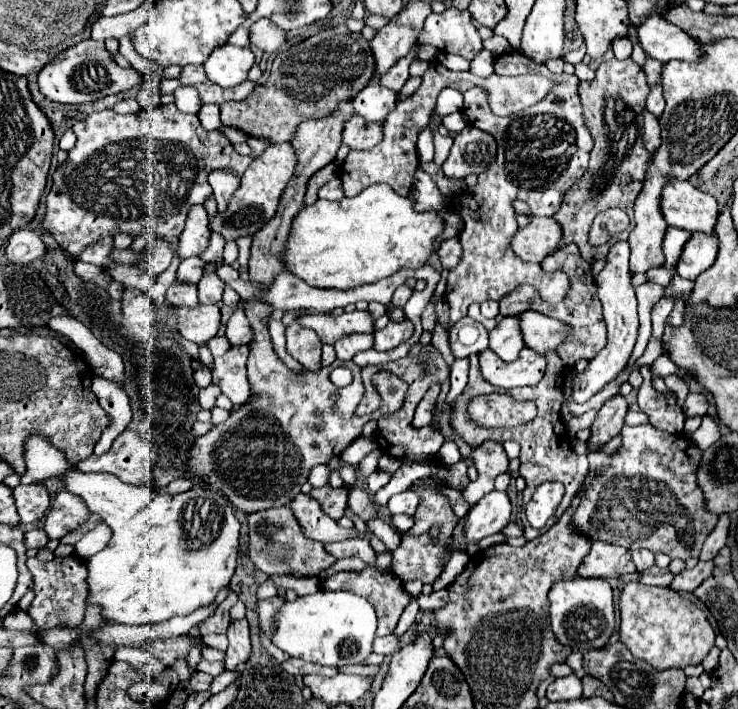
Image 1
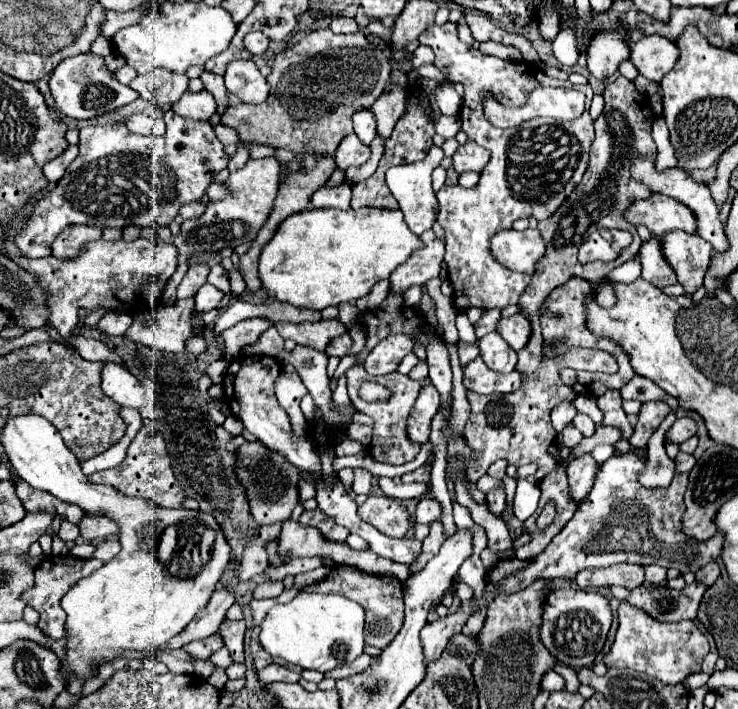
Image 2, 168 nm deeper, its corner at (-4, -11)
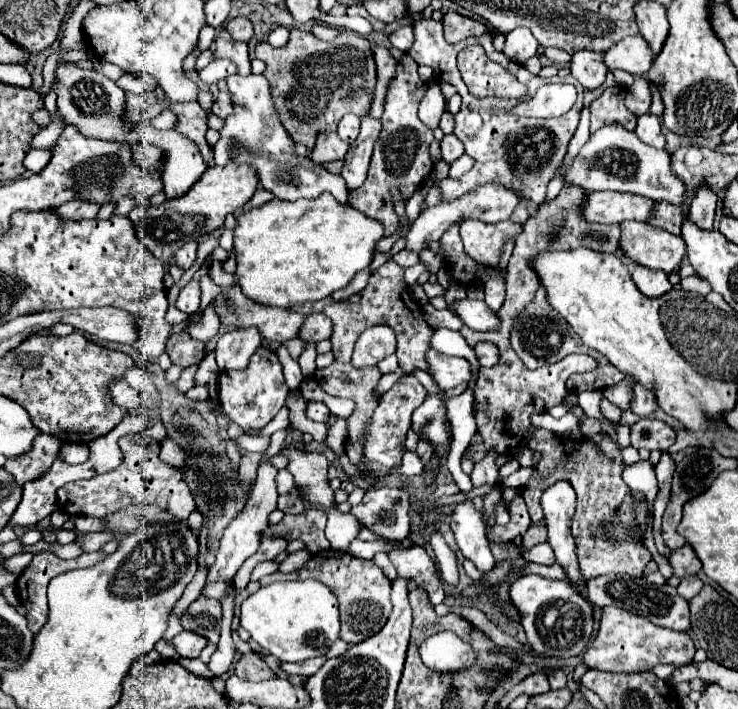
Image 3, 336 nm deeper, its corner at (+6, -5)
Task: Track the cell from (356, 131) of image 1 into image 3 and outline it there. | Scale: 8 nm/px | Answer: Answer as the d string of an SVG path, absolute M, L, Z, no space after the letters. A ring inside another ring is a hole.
M323 132L323 134L319 134L317 144L309 158L317 164L331 162L331 160L343 160L347 150L349 150L349 144L343 142L337 132Z

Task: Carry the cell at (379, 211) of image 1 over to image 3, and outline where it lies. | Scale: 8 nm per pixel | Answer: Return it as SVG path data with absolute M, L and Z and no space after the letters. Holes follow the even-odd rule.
M321 194L315 200L271 200L259 208L253 208L237 218L239 226L235 230L235 258L241 290L245 296L259 304L289 308L303 302L317 302L335 290L345 288L357 272L369 268L377 242L383 238L385 228L373 218L365 218L357 208L347 204L337 204L331 194Z

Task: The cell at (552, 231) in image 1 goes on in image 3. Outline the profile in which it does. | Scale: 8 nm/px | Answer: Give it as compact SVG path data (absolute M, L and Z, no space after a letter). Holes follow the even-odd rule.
M465 220L461 224L461 240L465 246L465 252L485 264L485 266L497 266L503 254L503 248L509 238L517 238L521 234L523 226L515 222L497 222L497 224L487 224L487 222L473 222Z

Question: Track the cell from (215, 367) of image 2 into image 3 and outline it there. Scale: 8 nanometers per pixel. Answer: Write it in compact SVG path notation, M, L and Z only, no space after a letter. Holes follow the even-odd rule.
M189 366L189 370L183 370L183 372L181 372L179 384L177 384L181 392L187 392L189 388L195 386L195 374L197 374L197 370L199 370L199 366Z

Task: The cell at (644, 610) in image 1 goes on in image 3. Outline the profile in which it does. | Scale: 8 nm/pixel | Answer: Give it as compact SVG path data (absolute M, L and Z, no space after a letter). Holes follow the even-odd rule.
M605 606L601 614L601 628L593 644L585 652L585 664L589 668L607 672L649 672L657 664L683 666L693 662L695 646L687 632L675 632L669 628L653 626L647 618L629 614L615 606Z

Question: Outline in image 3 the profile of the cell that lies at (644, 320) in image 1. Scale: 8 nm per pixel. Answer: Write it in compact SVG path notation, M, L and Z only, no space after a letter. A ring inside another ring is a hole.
M643 114L637 118L635 134L653 148L665 148L665 136L661 132L661 120L655 114Z

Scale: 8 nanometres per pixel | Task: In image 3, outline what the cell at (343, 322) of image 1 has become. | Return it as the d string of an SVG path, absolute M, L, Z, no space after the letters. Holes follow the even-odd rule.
M235 284L235 286L229 286L229 288L223 288L223 292L215 298L215 308L217 308L217 314L219 314L219 320L225 324L225 326L235 326L235 328L249 328L249 326L255 326L261 330L263 338L267 340L275 340L275 342L287 342L287 340L293 340L297 338L303 322L305 322L305 316L303 314L297 314L297 312L291 312L289 308L275 308L275 306L261 306L261 304L255 304L251 298L245 298L245 294L241 294L241 288Z

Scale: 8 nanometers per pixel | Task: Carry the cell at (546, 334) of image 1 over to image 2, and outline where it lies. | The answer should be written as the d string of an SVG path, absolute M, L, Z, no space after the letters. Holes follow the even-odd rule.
M513 314L509 318L501 316L495 330L497 330L497 334L503 336L503 340L507 340L507 344L513 350L519 350L519 348L523 348L523 344L527 344L531 326L527 324L527 318L523 314Z

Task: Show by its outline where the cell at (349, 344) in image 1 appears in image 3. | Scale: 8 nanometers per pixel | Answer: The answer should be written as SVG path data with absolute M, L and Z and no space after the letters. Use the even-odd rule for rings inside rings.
M309 314L299 338L305 342L321 342L321 340L329 340L333 334L333 324L325 314Z

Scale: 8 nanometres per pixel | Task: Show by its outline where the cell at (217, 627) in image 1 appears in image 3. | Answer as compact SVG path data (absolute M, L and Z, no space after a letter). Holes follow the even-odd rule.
M183 630L181 634L177 634L173 638L173 646L175 650L185 656L185 658L197 658L201 654L201 650L209 644L207 638L201 638L199 634L193 634L189 630Z

